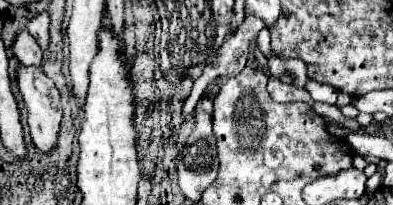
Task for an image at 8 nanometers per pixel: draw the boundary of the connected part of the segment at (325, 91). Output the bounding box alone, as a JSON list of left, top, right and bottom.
[306,81,338,105]

